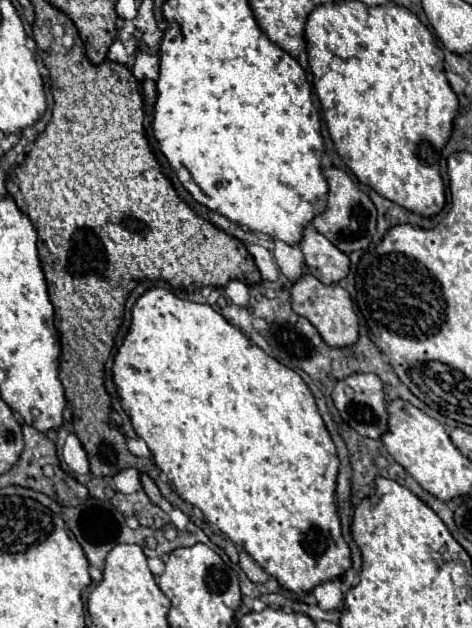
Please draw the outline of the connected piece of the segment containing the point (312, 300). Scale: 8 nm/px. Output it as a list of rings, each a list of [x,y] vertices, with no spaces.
[[[305,274],[291,286],[291,306],[293,310],[307,318],[321,334],[329,346],[351,346],[359,334],[359,320],[353,312],[353,302],[339,284],[321,284],[315,276]]]

